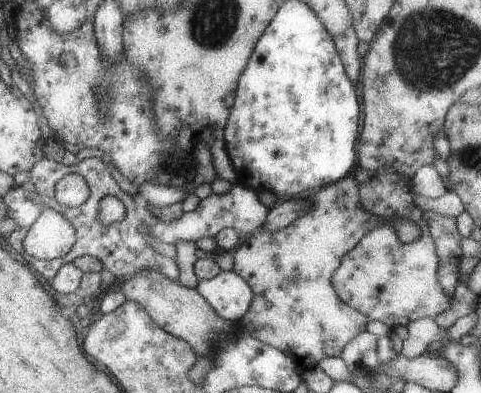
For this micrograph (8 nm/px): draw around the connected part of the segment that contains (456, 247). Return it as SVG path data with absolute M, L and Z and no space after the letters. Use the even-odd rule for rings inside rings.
M424 211L424 216L428 216L428 224L432 224L432 236L436 236L436 248L440 248L440 284L444 287L444 292L452 298L459 295L463 288L460 281L460 260L464 260L464 236L460 235L460 224L455 223L454 217L447 217Z

